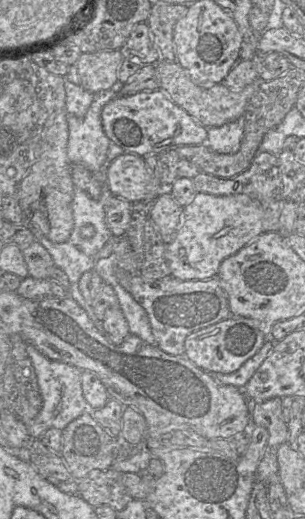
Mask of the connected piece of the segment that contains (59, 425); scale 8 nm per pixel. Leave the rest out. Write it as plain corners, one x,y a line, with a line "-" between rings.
27,342
26,351
34,366
42,397
42,408
39,414
27,424
30,437
39,439
42,433
50,428
56,428
62,431
74,419
84,413
92,412
82,392
82,370
72,365
47,358

